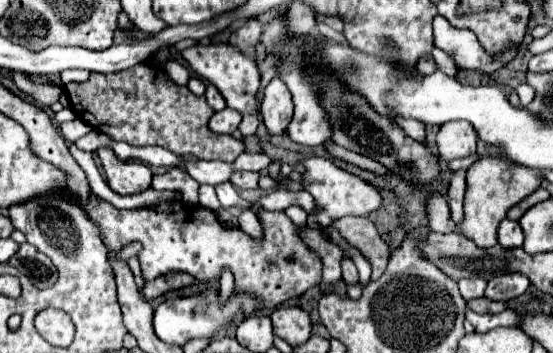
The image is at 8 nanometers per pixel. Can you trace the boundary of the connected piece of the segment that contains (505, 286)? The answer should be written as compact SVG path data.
M502 274L494 276L486 286L486 298L508 302L528 290L530 282L524 274Z

